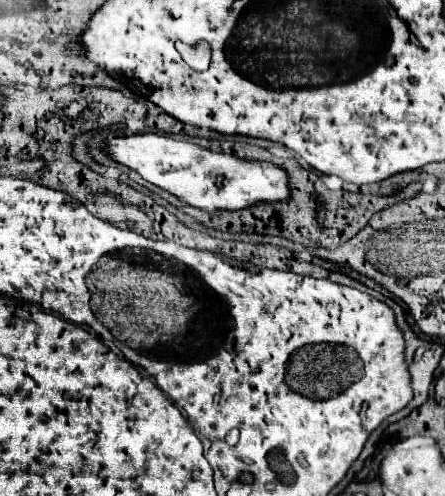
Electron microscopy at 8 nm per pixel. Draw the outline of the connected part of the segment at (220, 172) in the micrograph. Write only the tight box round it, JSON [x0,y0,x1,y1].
[102,133,290,213]

